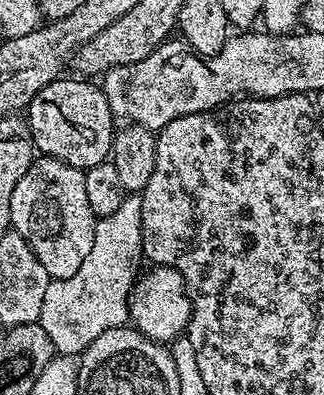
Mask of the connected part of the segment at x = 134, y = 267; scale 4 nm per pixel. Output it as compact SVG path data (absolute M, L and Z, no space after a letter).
M133 193L125 197L114 213L98 218L95 242L75 276L49 282L38 323L46 330L58 354L78 356L107 329L128 324L129 298L140 276L143 260L142 201Z

